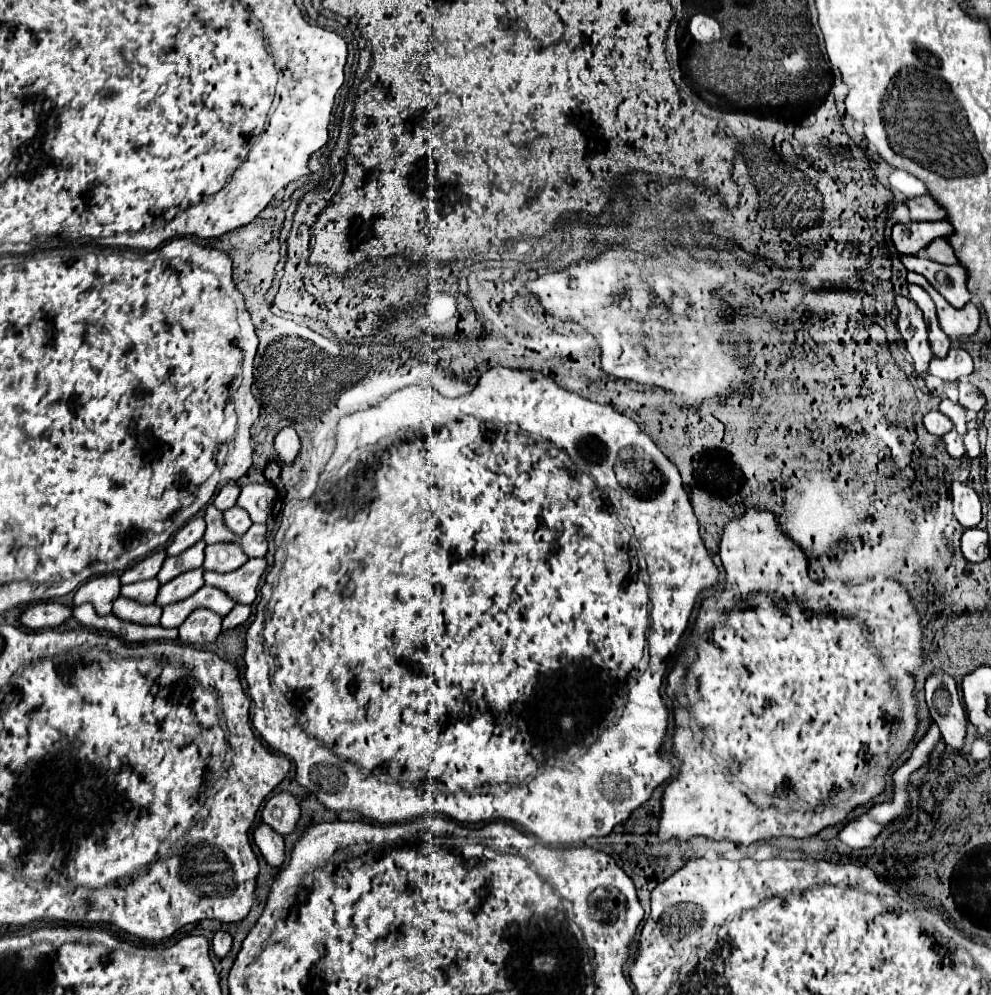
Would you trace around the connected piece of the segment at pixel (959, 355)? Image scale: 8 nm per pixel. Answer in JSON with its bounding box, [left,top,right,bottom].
[929,347,973,381]

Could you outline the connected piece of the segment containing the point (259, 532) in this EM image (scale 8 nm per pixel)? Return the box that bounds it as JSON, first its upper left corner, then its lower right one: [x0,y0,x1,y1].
[239,525,267,557]

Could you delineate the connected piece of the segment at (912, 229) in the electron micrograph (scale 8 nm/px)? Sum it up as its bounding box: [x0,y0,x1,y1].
[891,221,953,253]

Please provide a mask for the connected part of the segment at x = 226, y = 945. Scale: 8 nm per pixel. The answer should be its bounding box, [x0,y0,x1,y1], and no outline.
[211,931,231,957]

